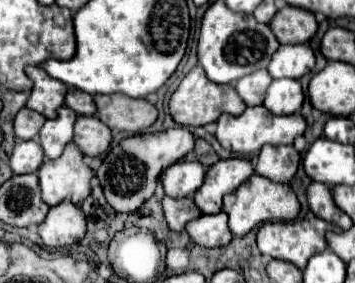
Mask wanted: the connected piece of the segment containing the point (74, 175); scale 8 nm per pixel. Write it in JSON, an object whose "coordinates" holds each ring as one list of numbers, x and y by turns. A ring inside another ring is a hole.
{"coordinates":[[69,143,65,147,65,151,63,151,61,157,57,157,53,161,51,159,45,159,43,165,41,165,41,169,37,171,37,175,39,175,39,183,41,183,41,197,51,207,53,205,59,205,63,199,69,199,75,205,81,205,89,197,89,193,91,193,89,181,93,177,93,171,89,169,89,165,85,165,83,153,77,149,75,143]]}

